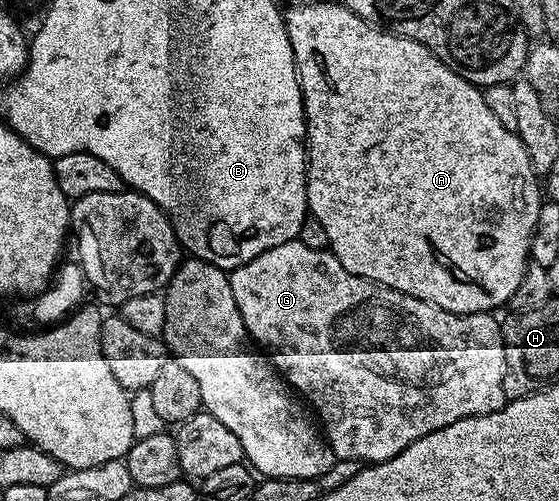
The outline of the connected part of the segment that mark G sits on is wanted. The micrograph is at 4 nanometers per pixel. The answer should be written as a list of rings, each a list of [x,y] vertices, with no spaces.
[[[297,240],[261,252],[261,256],[249,260],[249,264],[230,271],[229,277],[233,288],[233,300],[237,300],[241,320],[245,324],[248,334],[251,335],[252,343],[270,358],[271,365],[279,371],[288,387],[304,403],[310,406],[311,402],[310,409],[321,427],[322,437],[331,447],[331,451],[335,453],[336,459],[360,464],[384,462],[397,456],[409,444],[413,444],[429,432],[444,430],[446,426],[457,420],[492,414],[507,405],[509,401],[503,391],[503,377],[505,376],[503,328],[500,319],[498,317],[495,319],[494,313],[454,314],[445,308],[429,304],[425,300],[417,300],[408,294],[390,290],[388,286],[378,286],[375,282],[345,269],[330,249],[305,248],[305,244],[301,244]]]

